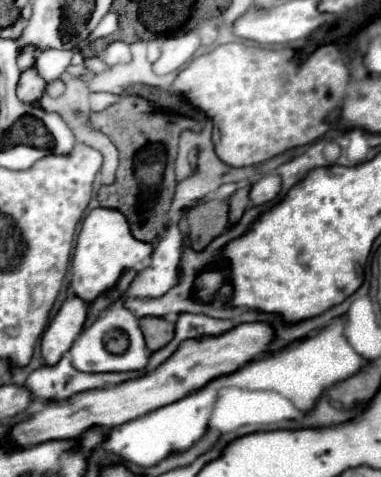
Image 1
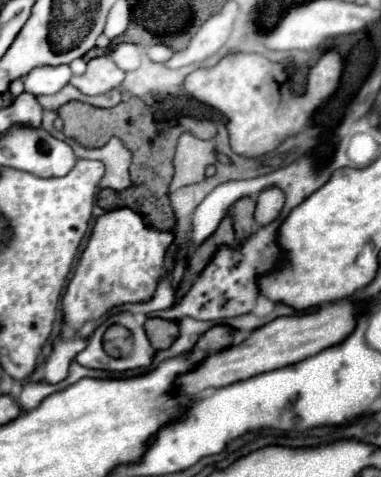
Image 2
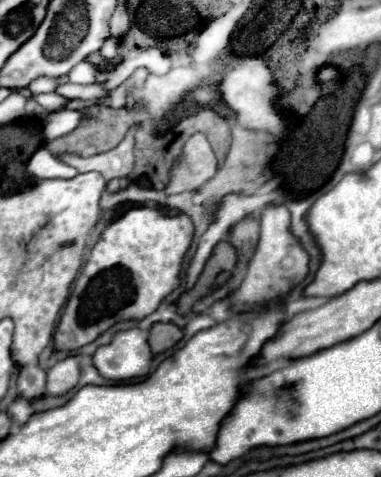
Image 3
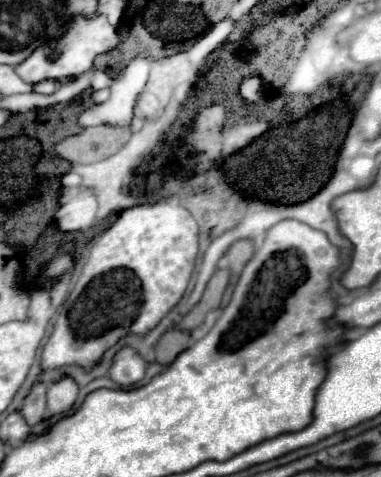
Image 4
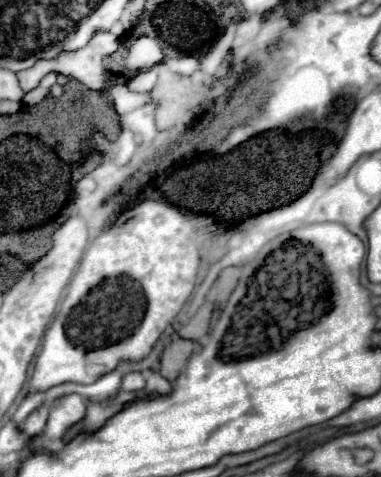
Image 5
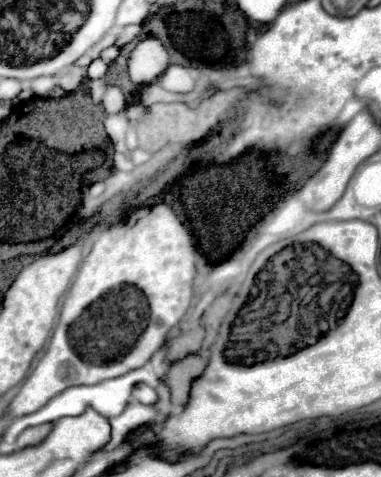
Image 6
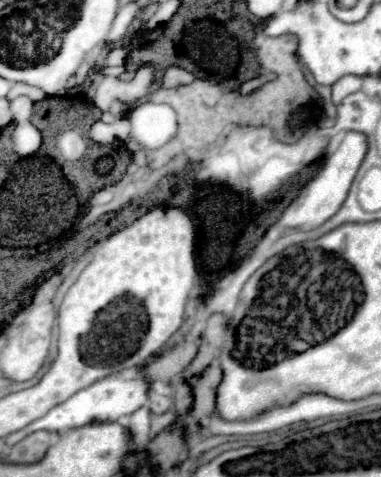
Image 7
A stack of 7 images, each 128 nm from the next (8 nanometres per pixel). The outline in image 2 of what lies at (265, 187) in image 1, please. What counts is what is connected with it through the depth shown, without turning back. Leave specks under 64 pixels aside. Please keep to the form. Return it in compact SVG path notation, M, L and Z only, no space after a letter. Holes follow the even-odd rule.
M276 186L264 188L256 198L256 212L254 212L256 224L264 226L272 222L280 214L282 206L284 206L284 192Z

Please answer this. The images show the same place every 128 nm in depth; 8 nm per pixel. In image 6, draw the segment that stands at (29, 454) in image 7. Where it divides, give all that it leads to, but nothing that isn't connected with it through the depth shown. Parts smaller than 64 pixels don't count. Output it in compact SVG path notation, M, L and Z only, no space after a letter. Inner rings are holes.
M40 424L40 426L26 428L26 430L18 436L18 440L16 440L16 450L26 448L26 446L34 446L34 444L40 444L40 442L48 436L50 428L52 428L50 424Z

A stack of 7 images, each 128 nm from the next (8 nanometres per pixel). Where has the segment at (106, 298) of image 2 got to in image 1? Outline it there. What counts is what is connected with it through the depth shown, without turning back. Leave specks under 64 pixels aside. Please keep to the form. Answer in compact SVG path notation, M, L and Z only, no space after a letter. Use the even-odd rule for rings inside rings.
M94 208L86 214L82 222L82 230L76 240L74 256L72 256L72 290L86 302L92 302L96 296L104 294L108 288L116 284L124 270L136 268L138 262L152 254L152 246L138 242L128 228L126 218L112 208Z

